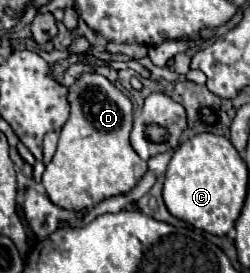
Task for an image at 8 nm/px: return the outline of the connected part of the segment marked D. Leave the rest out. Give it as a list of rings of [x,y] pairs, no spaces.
[[[83,74],[69,86],[69,102],[71,116],[59,132],[57,152],[45,168],[43,186],[55,206],[81,212],[105,198],[131,192],[147,172],[147,162],[137,156],[129,142],[133,124],[131,100],[105,76]]]

